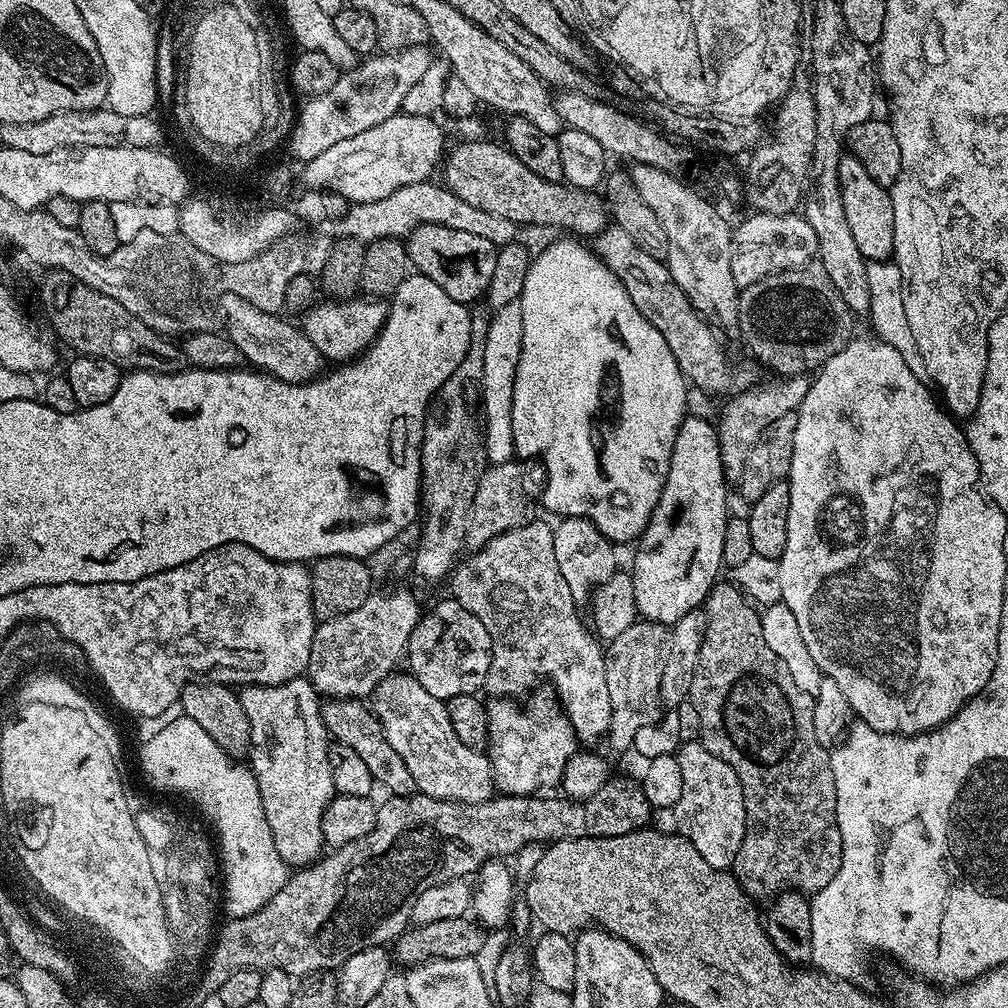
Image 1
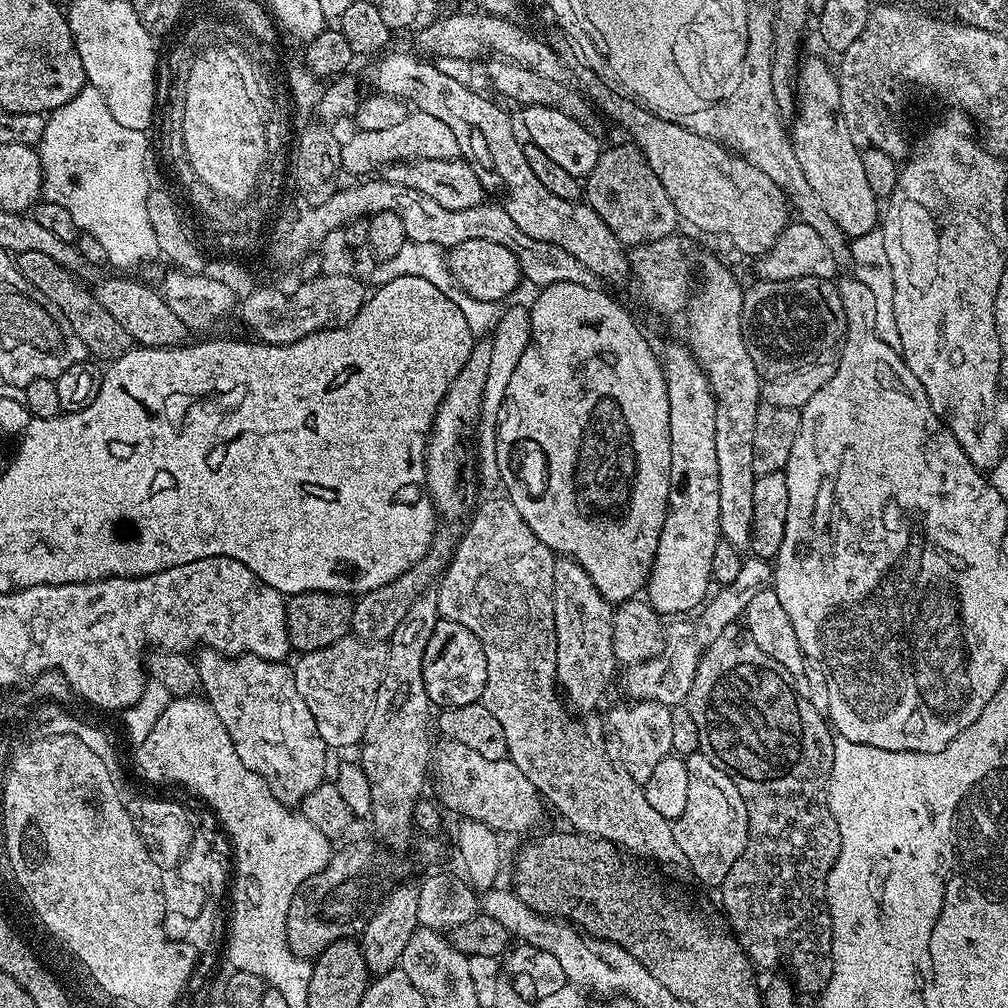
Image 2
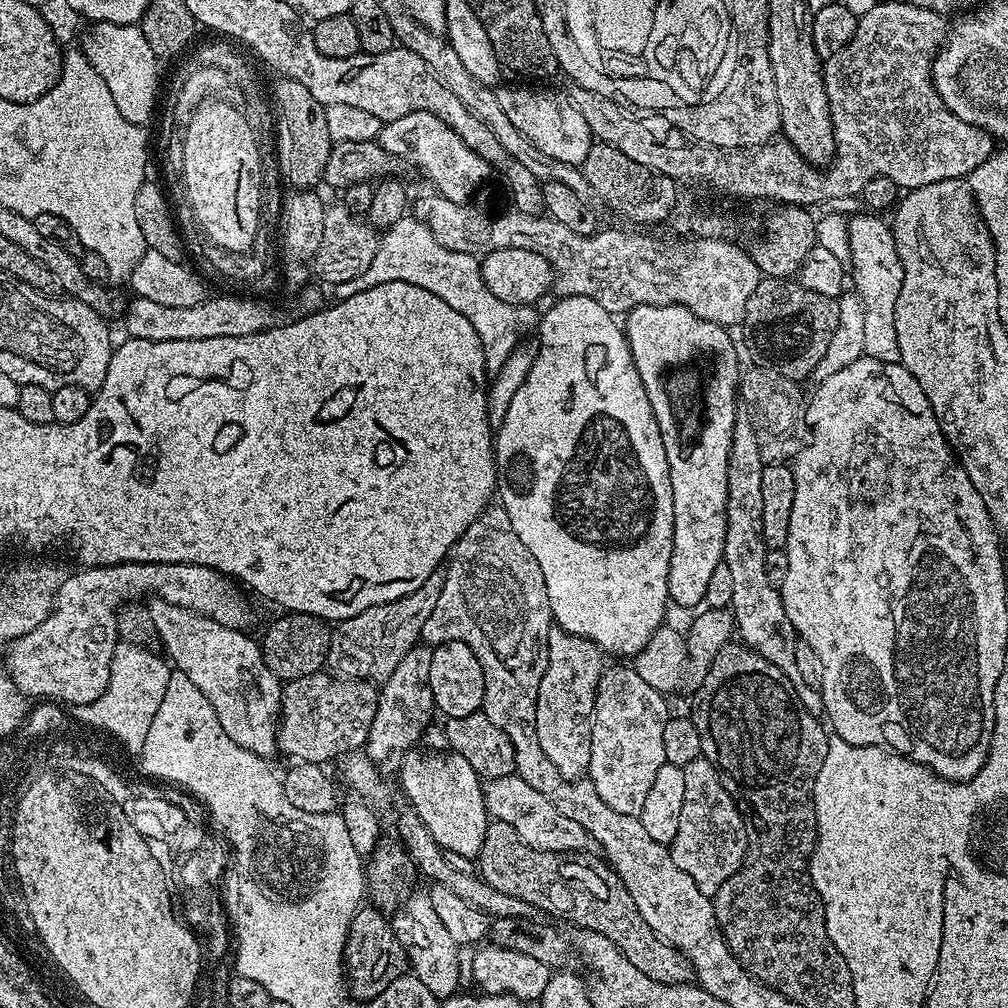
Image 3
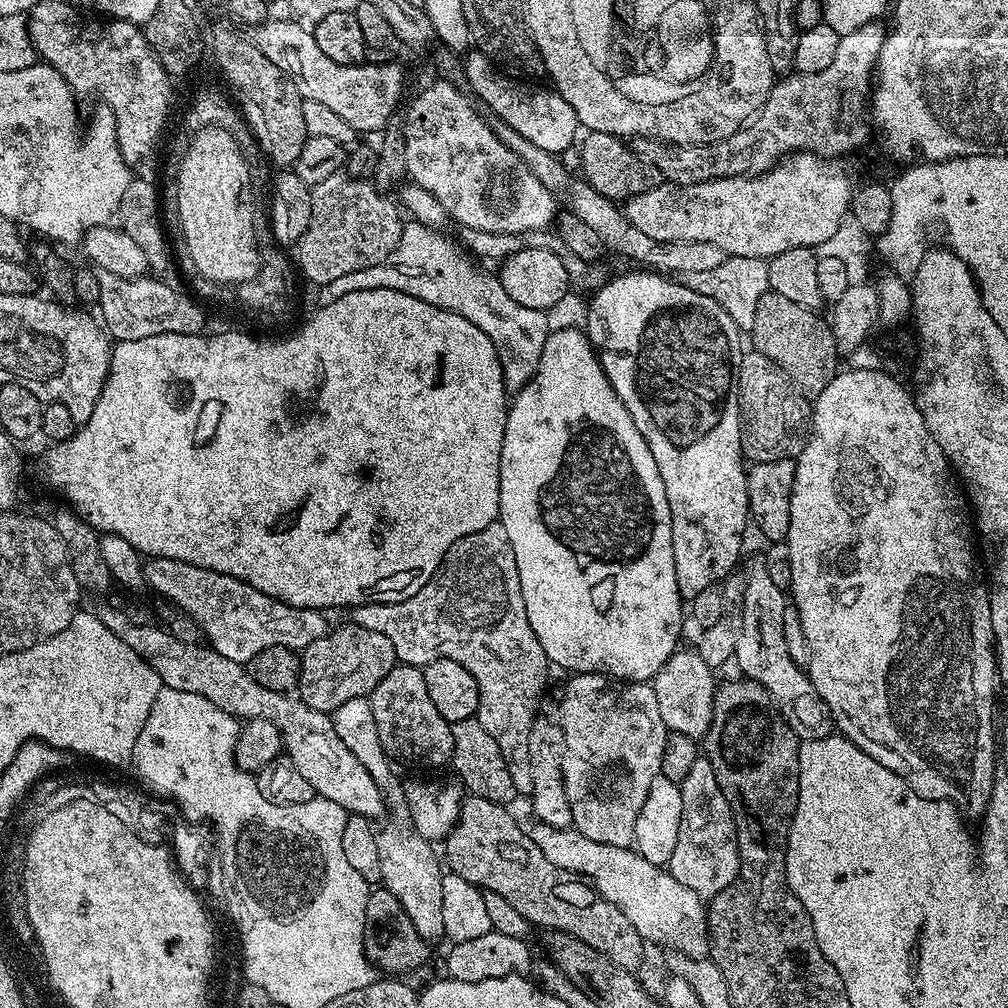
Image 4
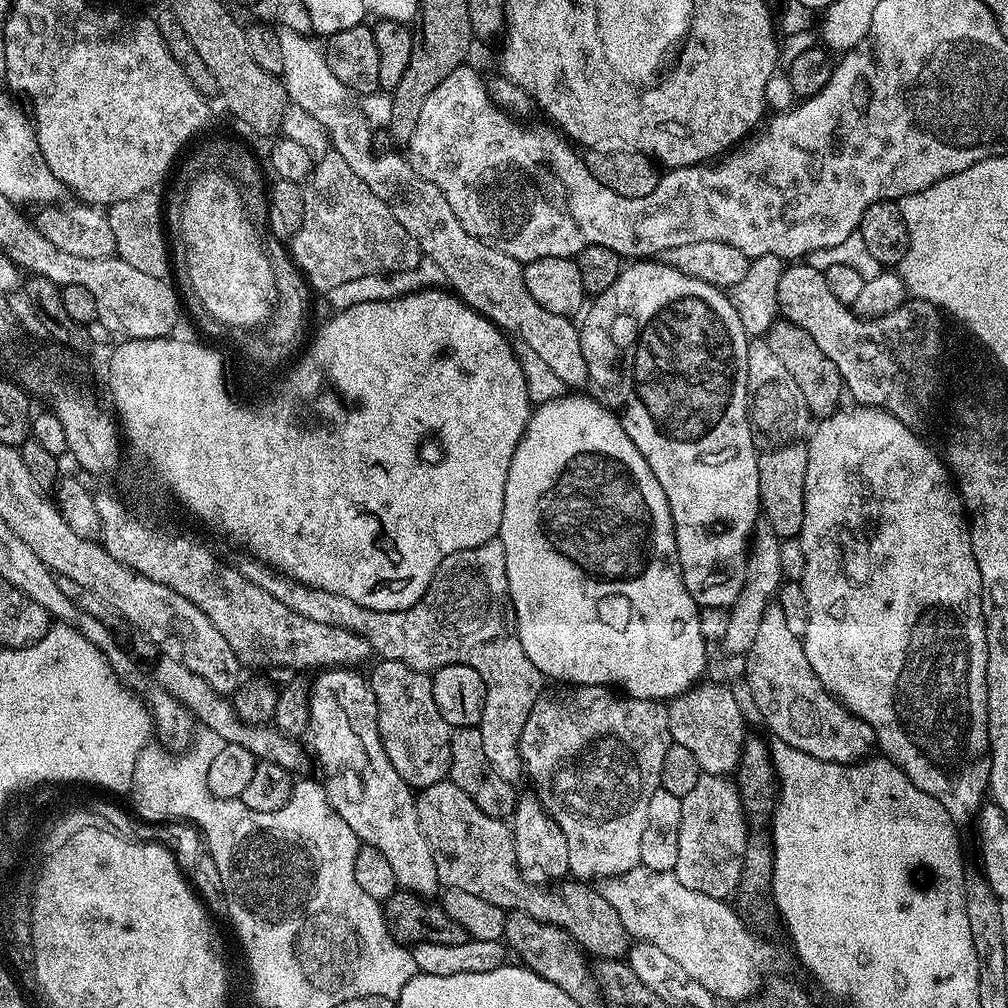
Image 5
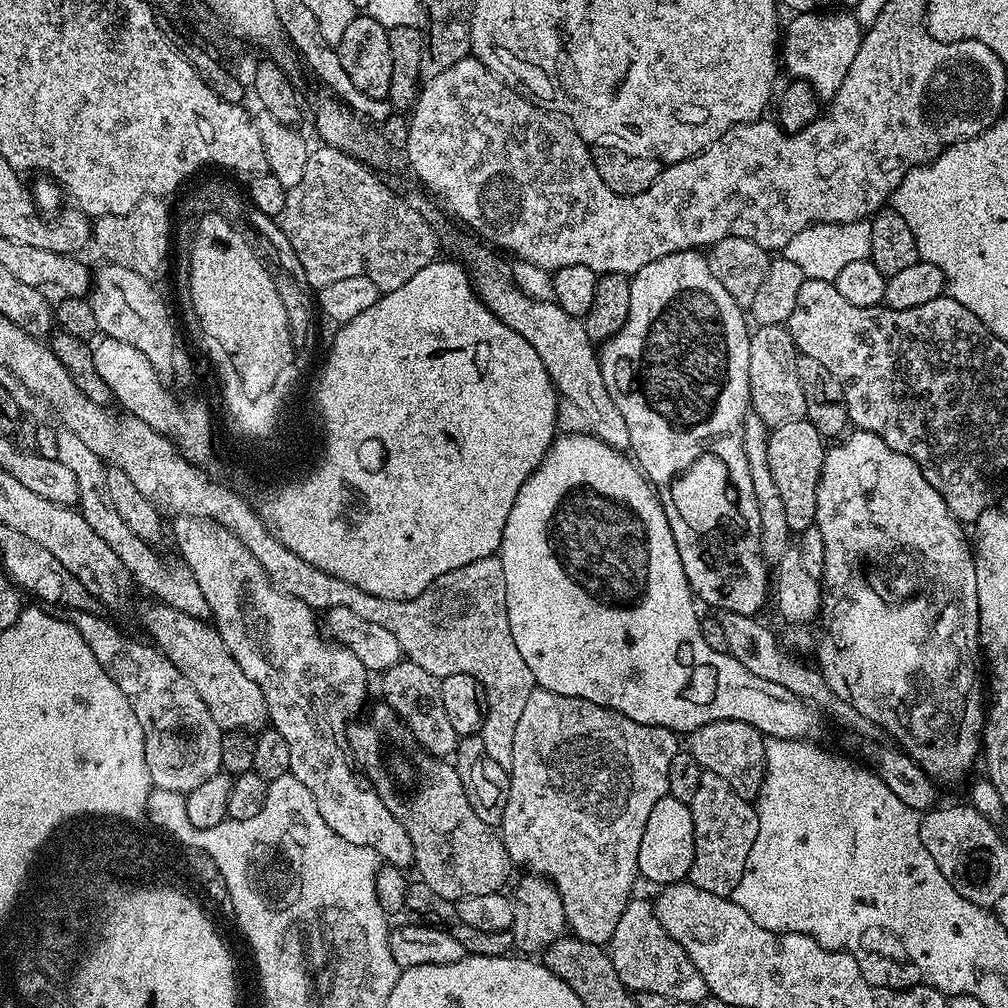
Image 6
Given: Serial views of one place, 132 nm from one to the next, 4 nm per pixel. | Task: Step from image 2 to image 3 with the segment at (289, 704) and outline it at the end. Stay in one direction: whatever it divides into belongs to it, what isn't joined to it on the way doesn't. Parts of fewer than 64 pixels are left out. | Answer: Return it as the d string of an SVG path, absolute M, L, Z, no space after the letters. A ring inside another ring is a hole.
M159 598L147 601L148 612L154 620L154 627L159 636L159 643L164 646L167 659L174 665L175 671L184 672L202 694L214 706L214 714L218 714L218 722L222 722L222 730L238 742L246 750L265 758L272 758L278 752L278 721L282 703L282 681L275 676L263 660L261 645L252 641L247 631L222 626L209 616L198 614L194 610L184 608L180 604L171 604Z

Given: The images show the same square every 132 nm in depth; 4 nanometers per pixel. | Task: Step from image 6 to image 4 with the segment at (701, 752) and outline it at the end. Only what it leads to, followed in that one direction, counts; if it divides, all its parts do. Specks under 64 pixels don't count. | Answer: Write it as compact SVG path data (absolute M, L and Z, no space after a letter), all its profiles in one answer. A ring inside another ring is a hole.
M699 651L673 652L666 666L658 670L658 674L652 677L650 683L658 698L658 710L662 714L662 722L668 727L669 732L686 734L695 741L707 736L714 714L718 676L714 669L703 660Z

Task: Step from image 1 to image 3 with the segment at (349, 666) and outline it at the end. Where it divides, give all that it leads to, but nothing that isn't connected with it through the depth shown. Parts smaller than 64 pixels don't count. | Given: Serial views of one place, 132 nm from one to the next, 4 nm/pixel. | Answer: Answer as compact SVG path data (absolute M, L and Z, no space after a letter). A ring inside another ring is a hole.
M321 670L309 677L287 681L282 688L278 744L297 761L323 765L345 753L363 749L374 720L378 688L367 680L337 678Z

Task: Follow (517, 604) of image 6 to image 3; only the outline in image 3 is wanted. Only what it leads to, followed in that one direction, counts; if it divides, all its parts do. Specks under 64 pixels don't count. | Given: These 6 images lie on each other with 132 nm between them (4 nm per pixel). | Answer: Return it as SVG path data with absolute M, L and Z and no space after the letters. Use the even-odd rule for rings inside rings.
M561 296L555 301L557 304L549 306L538 320L538 333L540 332L540 340L538 339L538 347L536 349L536 361L530 369L530 374L526 374L526 382L522 382L522 386L518 390L518 394L514 394L513 400L510 402L510 410L506 410L506 414L499 421L498 435L494 440L494 448L501 460L501 467L508 468L511 466L511 460L515 456L525 456L532 463L532 485L529 486L528 492L520 492L520 488L516 484L501 483L498 488L498 496L502 499L502 507L506 510L506 514L510 514L510 522L514 526L514 534L518 534L518 538L522 542L522 546L526 546L526 550L530 550L530 554L534 554L534 562L538 562L538 566L542 570L542 578L546 582L546 594L550 602L550 610L555 627L561 628L563 632L569 632L572 636L581 636L590 642L594 642L600 647L600 651L612 658L624 658L620 656L635 657L637 652L641 652L646 646L646 642L650 642L650 638L656 629L665 623L664 611L670 608L668 598L668 575L670 574L670 554L672 553L672 539L674 538L674 498L672 497L672 487L670 486L670 470L666 462L666 446L662 446L662 434L658 430L658 422L652 413L650 406L650 398L646 398L646 390L640 381L640 375L634 365L632 365L632 355L630 354L630 346L628 338L624 335L624 330L619 320L613 313L608 312L602 306L598 306L598 302L594 302L594 298L582 298L581 296Z

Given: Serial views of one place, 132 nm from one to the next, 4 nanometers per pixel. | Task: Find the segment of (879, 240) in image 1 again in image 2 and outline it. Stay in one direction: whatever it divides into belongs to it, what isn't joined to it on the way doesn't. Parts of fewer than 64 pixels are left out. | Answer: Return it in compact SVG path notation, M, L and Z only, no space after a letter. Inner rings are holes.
M805 55L800 62L798 77L798 107L795 109L796 121L790 124L790 139L794 146L794 154L798 154L798 162L810 182L814 194L822 202L824 209L842 226L842 230L850 238L874 231L882 220L882 204L870 190L870 181L866 178L866 170L862 167L862 152L857 148L854 138L850 138L850 130L846 130L846 118L842 118L842 98L837 73L820 56Z

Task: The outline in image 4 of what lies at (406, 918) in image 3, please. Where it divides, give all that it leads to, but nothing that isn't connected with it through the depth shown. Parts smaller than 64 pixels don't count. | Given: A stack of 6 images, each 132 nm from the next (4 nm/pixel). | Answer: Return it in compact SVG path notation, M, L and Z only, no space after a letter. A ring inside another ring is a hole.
M396 824L393 828L380 828L377 831L378 854L382 854L382 874L380 880L383 887L398 898L402 910L410 914L410 922L418 934L429 942L435 942L444 936L444 927L442 926L442 871L441 861L429 841L416 833L416 829L411 826Z

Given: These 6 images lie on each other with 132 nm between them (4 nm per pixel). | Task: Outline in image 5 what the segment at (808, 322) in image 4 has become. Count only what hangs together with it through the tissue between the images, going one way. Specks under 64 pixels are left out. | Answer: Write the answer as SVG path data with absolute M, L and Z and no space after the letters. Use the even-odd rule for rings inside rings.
M777 318L772 323L772 329L768 331L766 339L770 350L774 350L782 366L786 366L786 370L790 370L790 375L794 377L794 382L798 382L798 390L802 390L803 396L806 397L810 414L817 421L835 414L841 407L840 395L843 397L846 392L844 379L838 374L838 366L834 366L834 362L830 362L830 358L826 358L822 350L818 350L814 338L810 338L810 334L802 330L802 326L794 326L794 322Z

